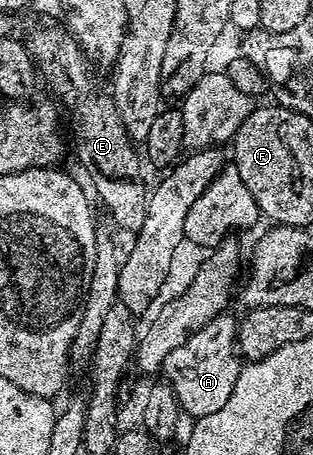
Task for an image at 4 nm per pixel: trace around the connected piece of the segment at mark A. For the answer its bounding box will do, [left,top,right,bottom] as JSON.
[161,314,243,418]

